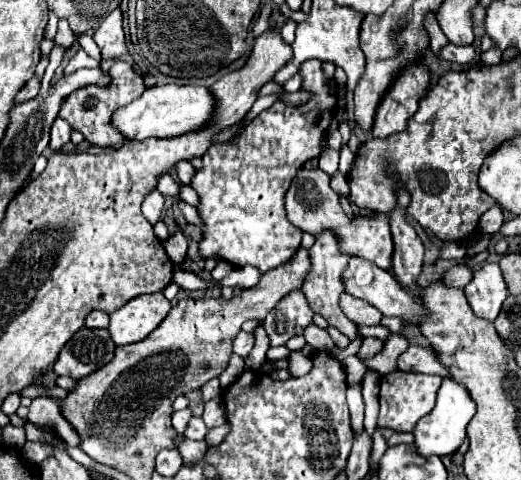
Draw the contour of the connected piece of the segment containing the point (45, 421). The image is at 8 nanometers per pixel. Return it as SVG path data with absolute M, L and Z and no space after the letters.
M47 396L33 398L33 402L29 406L27 420L31 420L33 424L39 424L39 426L55 428L57 436L61 436L71 447L78 447L80 445L81 438L71 425L71 422L61 414L57 404L51 398L47 398Z

